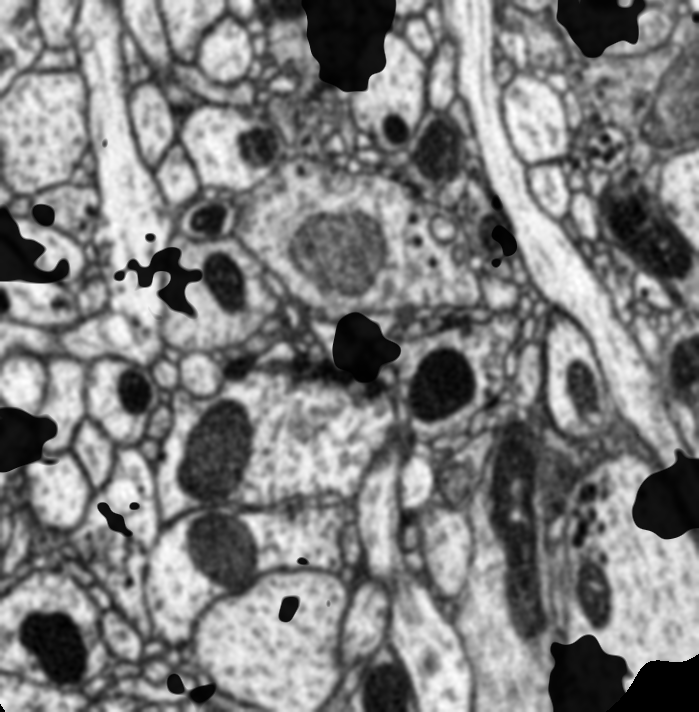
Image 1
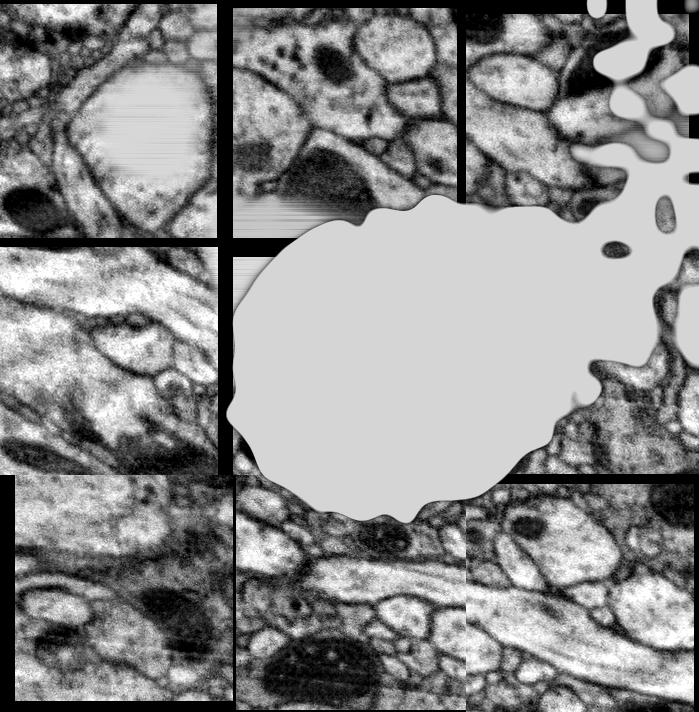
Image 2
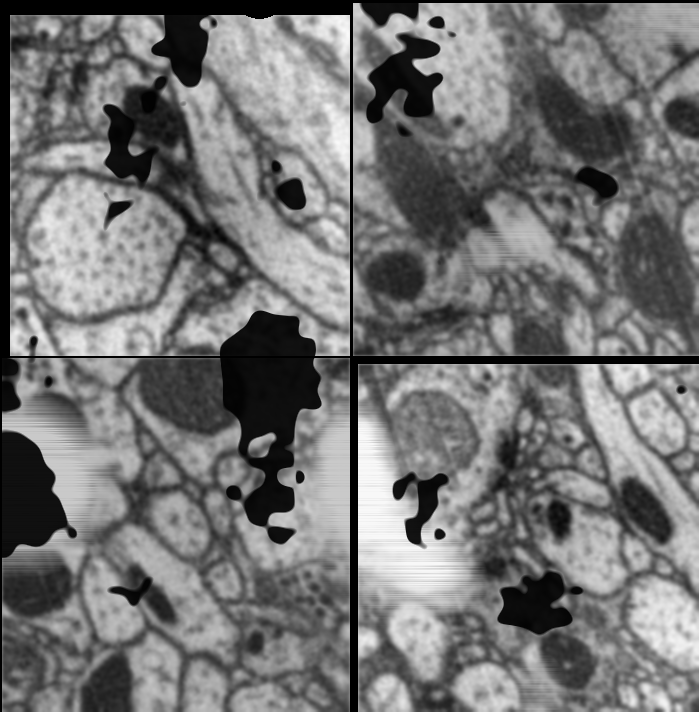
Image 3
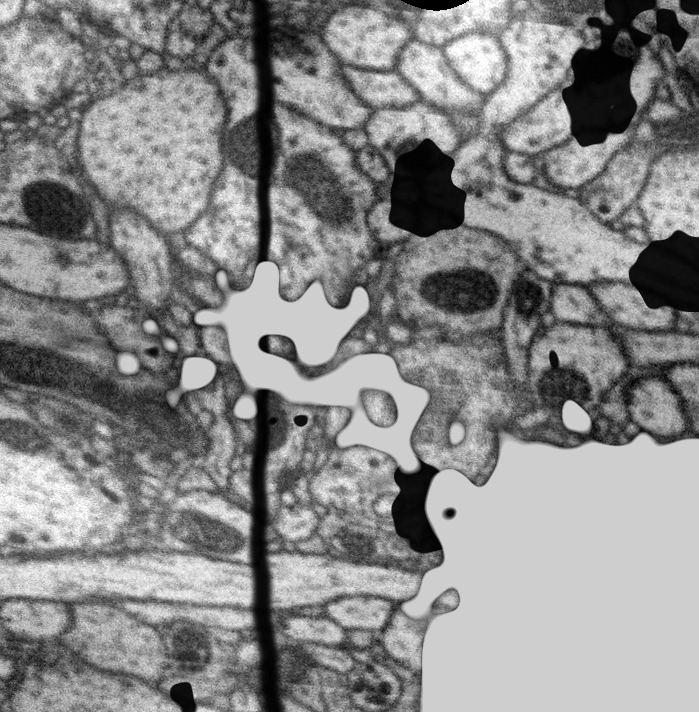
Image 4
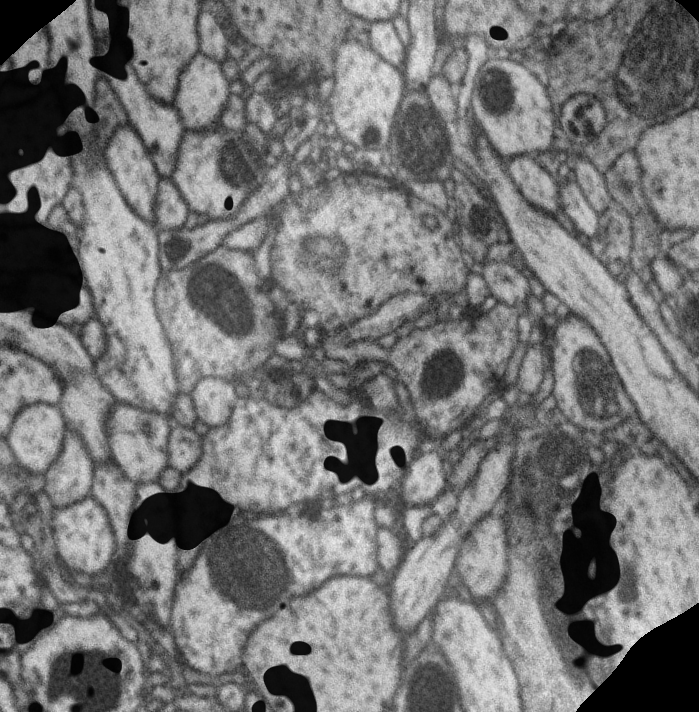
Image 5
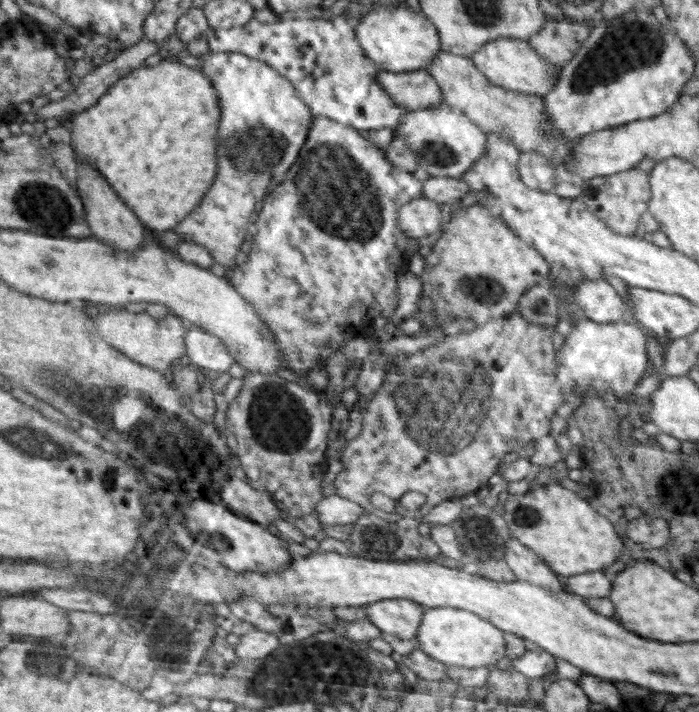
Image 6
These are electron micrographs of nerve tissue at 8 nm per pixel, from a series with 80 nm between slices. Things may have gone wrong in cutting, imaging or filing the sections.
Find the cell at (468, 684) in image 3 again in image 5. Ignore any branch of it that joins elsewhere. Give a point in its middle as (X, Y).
(201, 91)

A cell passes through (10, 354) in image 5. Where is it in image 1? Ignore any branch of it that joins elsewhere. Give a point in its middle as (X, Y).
(135, 219)

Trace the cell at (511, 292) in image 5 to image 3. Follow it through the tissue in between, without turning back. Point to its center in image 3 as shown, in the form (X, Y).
(501, 324)

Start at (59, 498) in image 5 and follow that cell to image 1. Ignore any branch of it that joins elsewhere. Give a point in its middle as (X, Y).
(61, 407)

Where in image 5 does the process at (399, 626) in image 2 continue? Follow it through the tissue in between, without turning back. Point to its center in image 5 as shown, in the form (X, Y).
(539, 187)

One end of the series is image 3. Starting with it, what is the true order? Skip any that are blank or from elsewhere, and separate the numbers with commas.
3, 2, 6, 1, 4, 5

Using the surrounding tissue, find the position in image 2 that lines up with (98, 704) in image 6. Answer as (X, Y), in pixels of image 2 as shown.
(113, 692)

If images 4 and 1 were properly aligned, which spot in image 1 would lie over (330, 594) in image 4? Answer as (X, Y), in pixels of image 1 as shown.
(551, 231)

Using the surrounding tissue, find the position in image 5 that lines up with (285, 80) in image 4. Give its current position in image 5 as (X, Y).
(158, 561)

